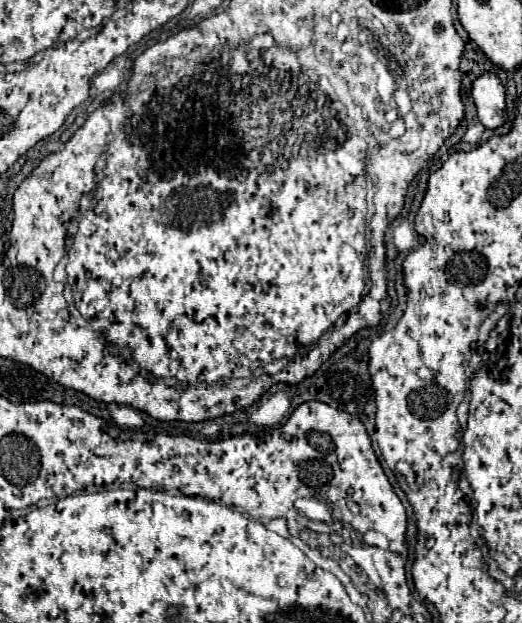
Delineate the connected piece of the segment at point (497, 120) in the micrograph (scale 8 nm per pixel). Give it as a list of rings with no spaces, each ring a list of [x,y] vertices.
[[[483,74],[473,82],[471,96],[477,106],[477,116],[485,128],[499,128],[505,124],[505,88],[495,74]]]

